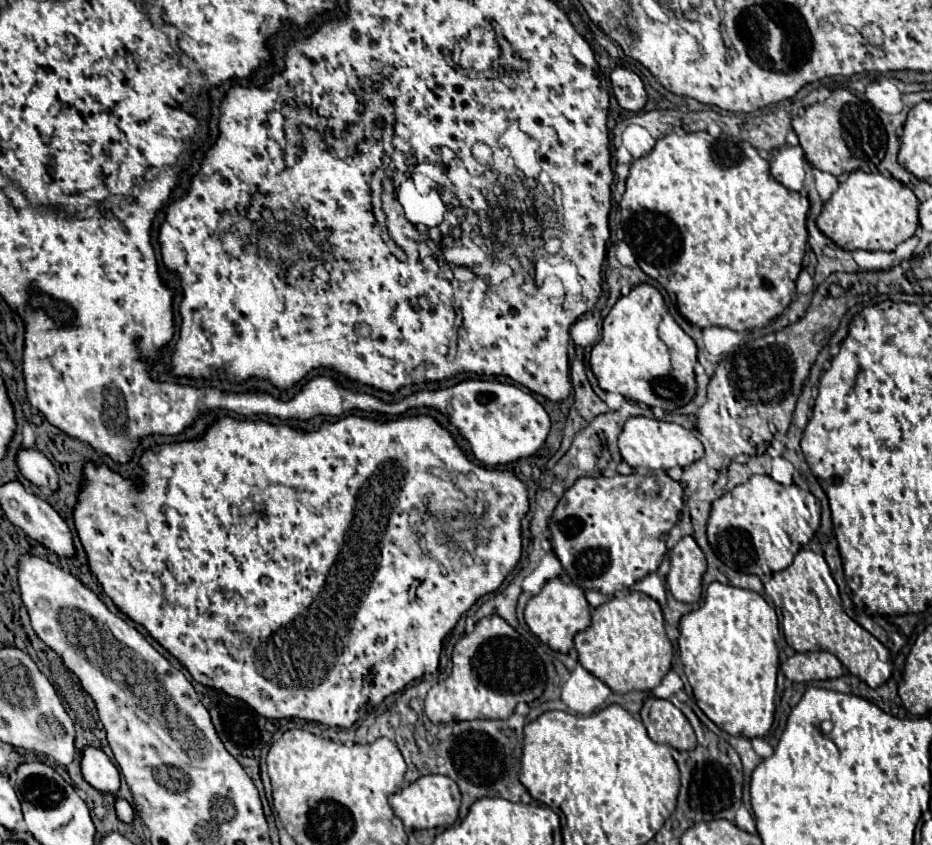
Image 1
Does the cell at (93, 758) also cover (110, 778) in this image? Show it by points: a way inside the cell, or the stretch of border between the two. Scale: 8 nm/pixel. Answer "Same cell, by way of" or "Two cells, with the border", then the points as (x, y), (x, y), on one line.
Same cell, by way of (102, 771)

